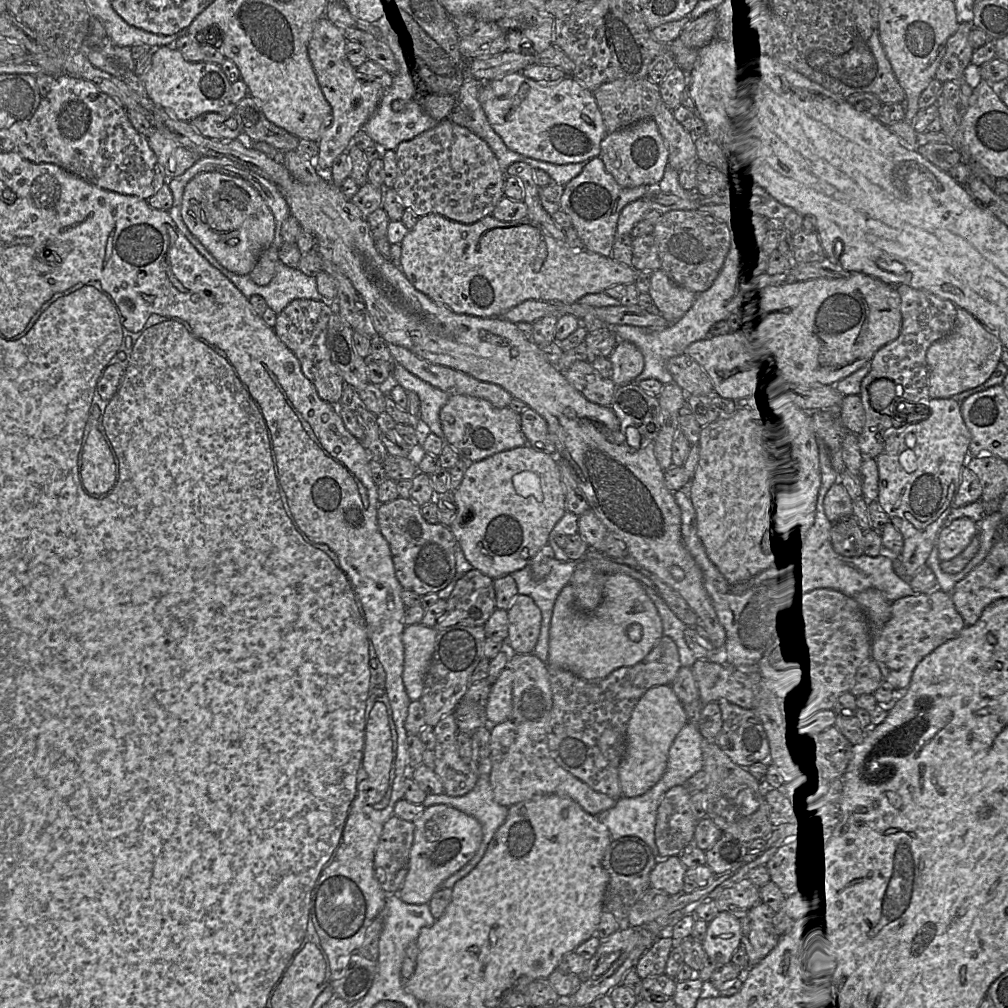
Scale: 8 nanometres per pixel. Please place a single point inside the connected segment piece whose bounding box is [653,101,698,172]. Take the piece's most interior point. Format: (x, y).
(681, 148)

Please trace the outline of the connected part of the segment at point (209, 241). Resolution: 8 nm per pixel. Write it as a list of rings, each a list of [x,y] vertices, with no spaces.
[[[203,172],[186,185],[181,215],[190,232],[227,270],[238,275],[249,275],[260,255],[274,240],[275,219],[259,192],[246,180],[218,172]]]

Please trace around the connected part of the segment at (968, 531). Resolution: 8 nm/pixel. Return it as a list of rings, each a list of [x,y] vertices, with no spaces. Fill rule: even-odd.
[[[961,517],[944,525],[937,538],[940,561],[950,560],[960,554],[977,533],[977,523],[968,517]]]

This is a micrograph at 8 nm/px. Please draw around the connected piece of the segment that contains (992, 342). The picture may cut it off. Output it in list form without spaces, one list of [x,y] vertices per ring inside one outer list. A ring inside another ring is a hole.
[[[957,307],[953,331],[932,343],[927,350],[929,397],[931,399],[951,398],[965,390],[984,384],[1001,361],[1003,351],[1004,346],[996,335],[967,310]]]

